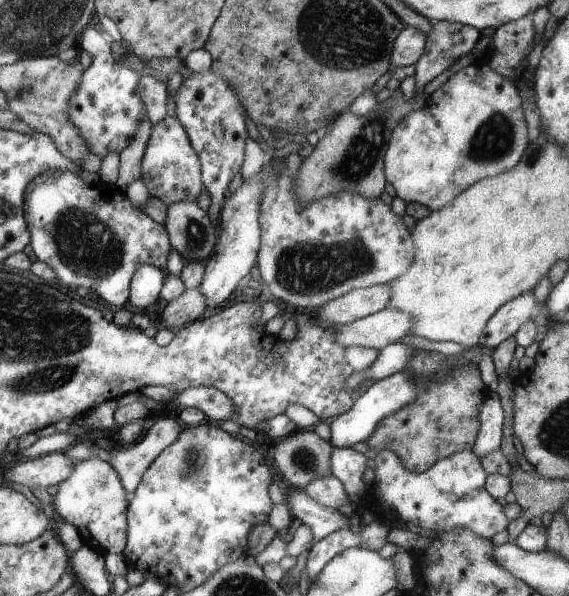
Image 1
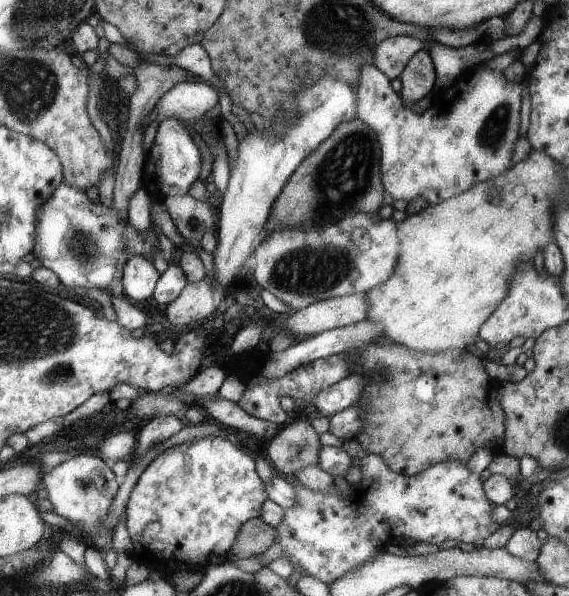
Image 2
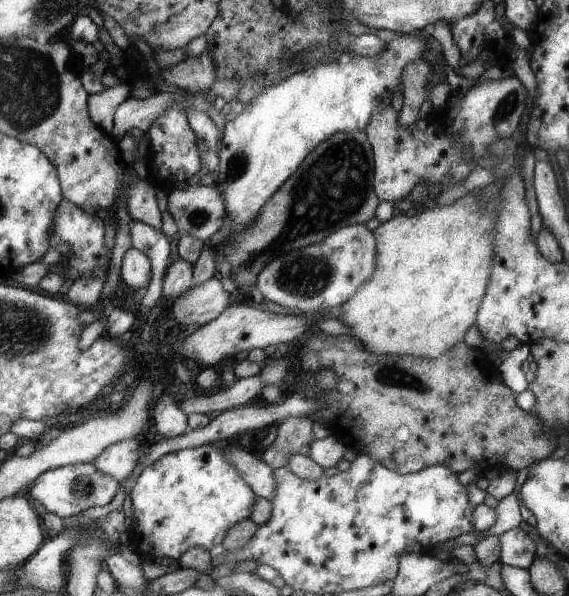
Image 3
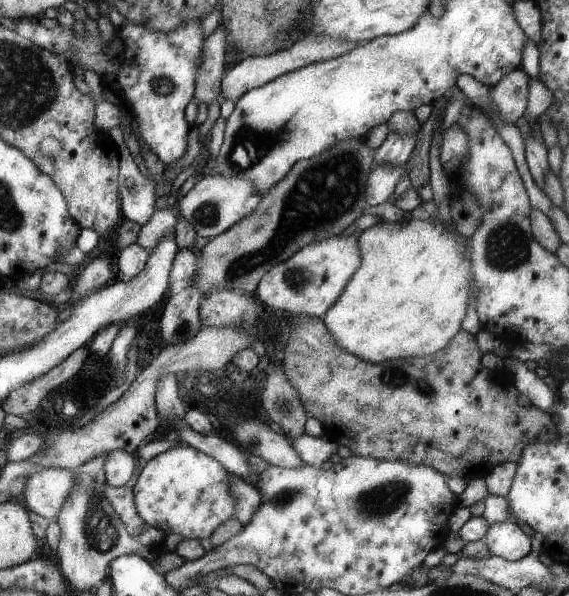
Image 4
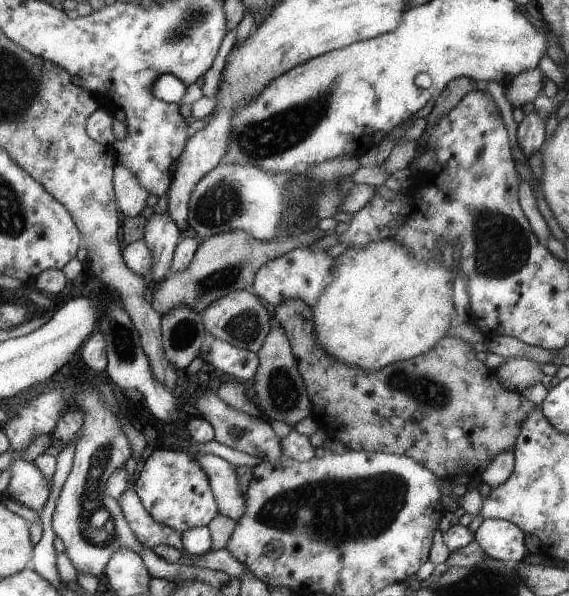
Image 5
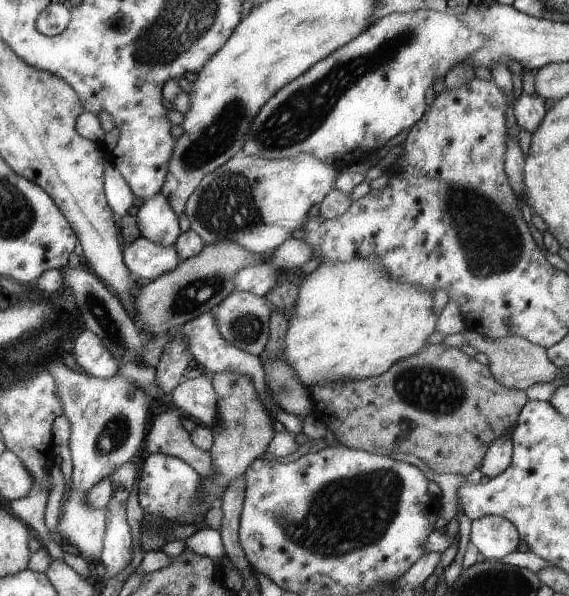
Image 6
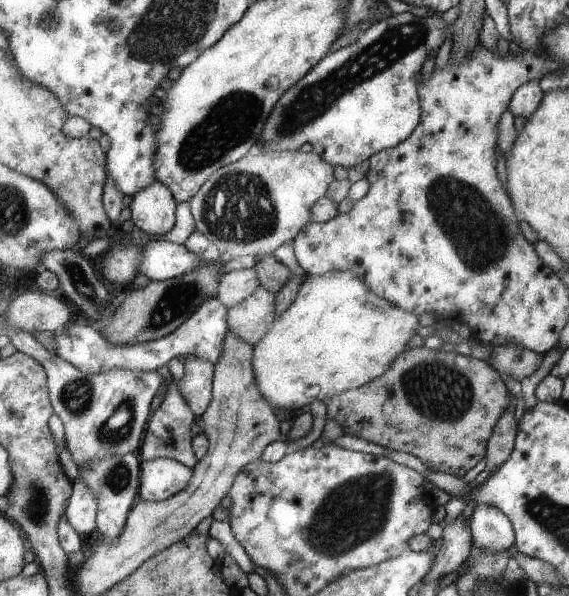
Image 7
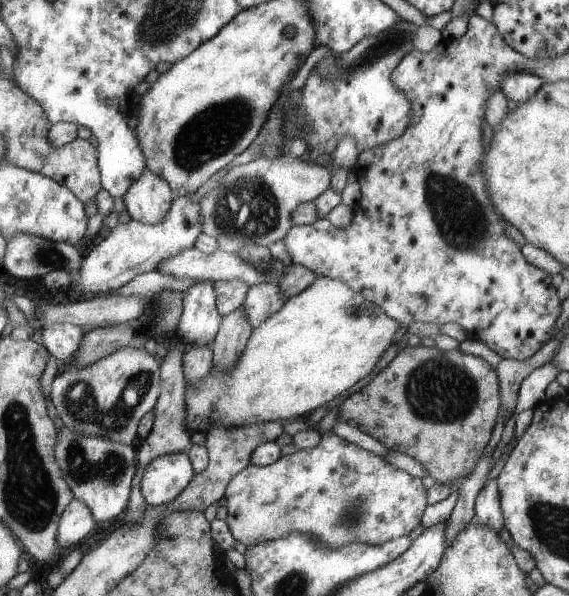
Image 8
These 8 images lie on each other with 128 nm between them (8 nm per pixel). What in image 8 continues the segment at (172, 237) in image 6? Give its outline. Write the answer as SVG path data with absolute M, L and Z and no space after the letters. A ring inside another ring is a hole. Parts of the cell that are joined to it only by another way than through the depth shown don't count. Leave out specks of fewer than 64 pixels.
M145 169L122 199L131 219L154 225L162 222L174 197L166 180Z

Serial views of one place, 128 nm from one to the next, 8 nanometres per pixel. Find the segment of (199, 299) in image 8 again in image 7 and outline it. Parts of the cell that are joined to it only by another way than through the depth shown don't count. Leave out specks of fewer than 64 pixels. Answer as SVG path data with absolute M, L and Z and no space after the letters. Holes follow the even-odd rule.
M215 298L202 303L185 322L168 335L134 345L112 345L91 325L81 326L67 322L54 330L56 344L54 353L90 375L104 373L113 367L132 371L163 371L166 362L171 358L183 359L189 354L215 364L224 350L227 327L226 308Z

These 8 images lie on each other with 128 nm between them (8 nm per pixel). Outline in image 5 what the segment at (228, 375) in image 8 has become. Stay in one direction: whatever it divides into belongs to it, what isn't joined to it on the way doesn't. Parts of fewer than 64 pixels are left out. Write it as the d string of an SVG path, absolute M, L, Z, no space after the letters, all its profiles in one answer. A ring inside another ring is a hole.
M393 240L353 246L335 258L331 282L313 306L313 336L333 361L371 373L428 352L449 330L453 316L451 272L435 262L411 258Z

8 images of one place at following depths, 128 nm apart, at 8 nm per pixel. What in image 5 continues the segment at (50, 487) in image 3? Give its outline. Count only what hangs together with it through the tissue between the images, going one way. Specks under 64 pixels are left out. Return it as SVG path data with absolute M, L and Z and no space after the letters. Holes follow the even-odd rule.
M21 459L12 460L6 469L11 473L7 489L4 491L9 499L37 512L41 511L49 496L51 480L32 462ZM133 484L128 485L123 494L117 498L117 504L134 538L141 546L151 549L164 544L183 552L181 532L176 532L173 528L167 528L157 520L153 520L140 504Z

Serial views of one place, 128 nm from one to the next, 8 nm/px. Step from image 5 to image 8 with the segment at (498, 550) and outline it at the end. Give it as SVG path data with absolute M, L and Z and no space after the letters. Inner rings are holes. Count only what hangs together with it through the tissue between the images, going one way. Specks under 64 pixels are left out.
M493 479L480 488L474 498L474 521L497 534L504 526L499 495L496 479Z

